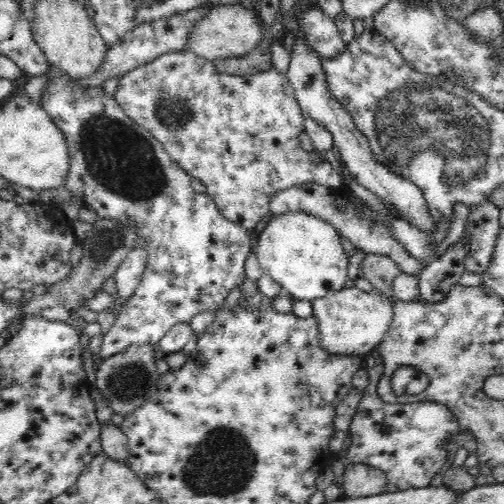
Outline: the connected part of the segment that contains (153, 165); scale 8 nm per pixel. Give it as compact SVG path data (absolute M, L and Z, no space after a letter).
M51 65L45 76L52 80L43 90L41 108L64 133L68 143L68 179L66 187L83 206L118 223L134 223L138 227L137 245L148 251L148 264L136 290L118 311L113 328L102 334L98 356L105 359L125 351L130 345L153 344L176 324L190 323L196 314L213 312L222 305L234 288L246 280L246 258L252 250L250 234L228 220L209 195L197 194L189 174L166 152L164 145L140 124L133 122L119 106L115 96L106 95L102 87L86 90L76 87L72 78Z

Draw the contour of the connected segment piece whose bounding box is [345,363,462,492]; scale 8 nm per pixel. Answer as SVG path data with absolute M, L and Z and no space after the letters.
M382 363L366 369L368 386L364 388L362 399L350 423L348 433L351 444L345 456L353 463L370 465L385 472L385 492L430 486L438 470L450 460L444 446L452 436L462 431L458 419L452 414L452 410L434 401L410 404L384 402L377 393L377 384L384 372Z

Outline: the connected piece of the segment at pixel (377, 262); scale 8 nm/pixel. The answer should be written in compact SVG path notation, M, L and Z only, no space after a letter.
M367 253L361 262L364 276L372 283L372 286L386 296L392 296L394 278L401 272L397 262L389 255L382 253Z

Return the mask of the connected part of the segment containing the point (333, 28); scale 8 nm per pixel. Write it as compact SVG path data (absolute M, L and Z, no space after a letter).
M317 5L307 7L299 16L298 24L305 42L324 60L340 56L347 48L334 19Z

